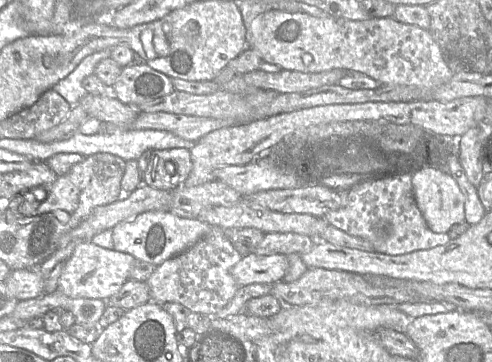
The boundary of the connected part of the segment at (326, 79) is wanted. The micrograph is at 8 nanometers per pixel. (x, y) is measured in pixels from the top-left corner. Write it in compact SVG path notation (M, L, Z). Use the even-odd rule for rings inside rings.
M258 69L256 71L244 74L243 78L249 86L253 86L262 90L275 91L278 93L296 93L304 92L310 89L319 88L326 85L337 85L339 81L345 75L347 75L348 72L354 71L333 69L320 73L302 73L298 71L289 71L282 69L280 72L277 73L268 73Z

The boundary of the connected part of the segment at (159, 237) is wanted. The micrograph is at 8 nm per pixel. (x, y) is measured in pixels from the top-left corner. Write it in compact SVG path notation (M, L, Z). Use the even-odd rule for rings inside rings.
M148 211L112 228L114 250L132 255L136 260L159 266L187 250L203 238L212 226L199 219L183 218L169 211Z

